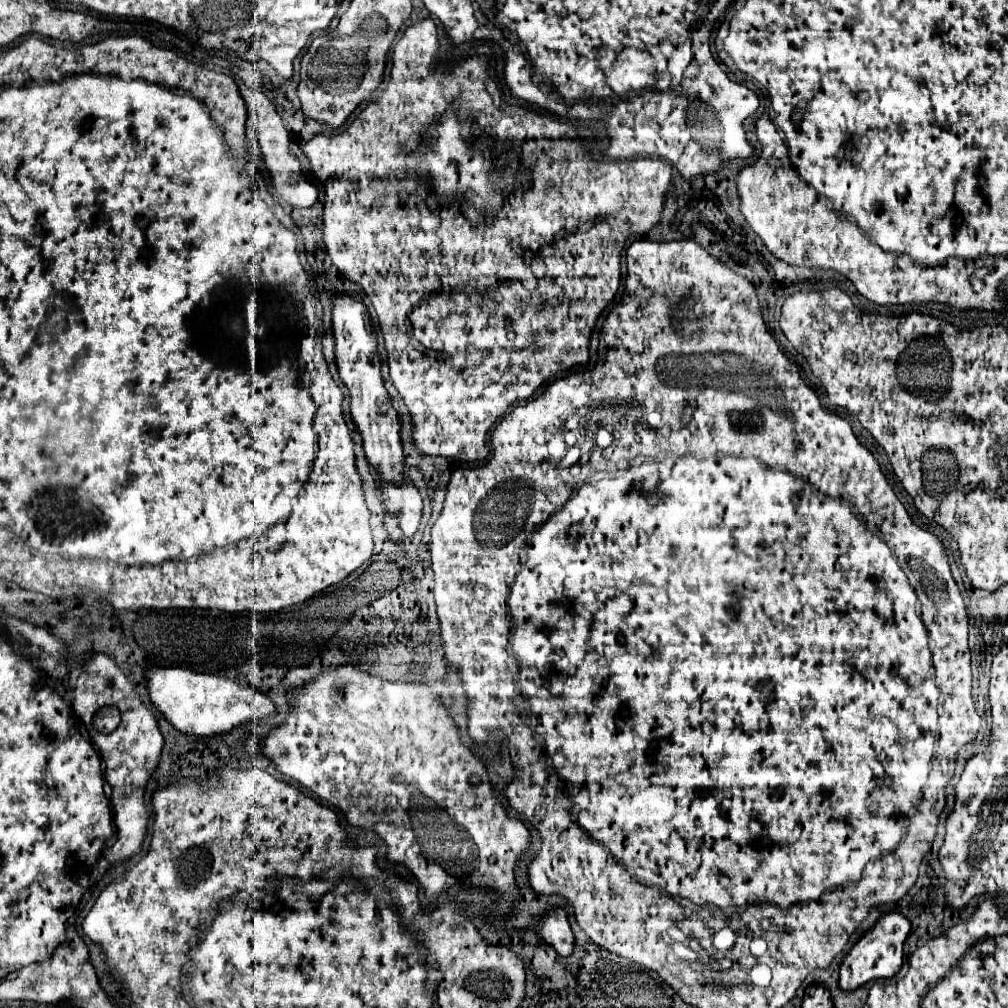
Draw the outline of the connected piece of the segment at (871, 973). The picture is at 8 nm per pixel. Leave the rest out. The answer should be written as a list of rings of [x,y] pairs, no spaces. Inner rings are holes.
[[[887,913],[883,915],[849,951],[849,955],[845,957],[843,965],[841,965],[841,979],[839,985],[845,991],[853,991],[857,987],[861,987],[867,981],[873,979],[887,979],[893,977],[901,965],[903,965],[903,943],[909,937],[911,931],[911,923],[907,917],[903,915],[895,915],[895,913]]]

